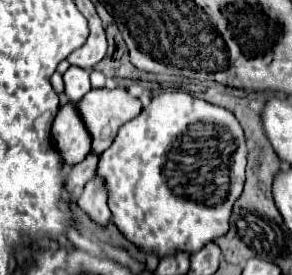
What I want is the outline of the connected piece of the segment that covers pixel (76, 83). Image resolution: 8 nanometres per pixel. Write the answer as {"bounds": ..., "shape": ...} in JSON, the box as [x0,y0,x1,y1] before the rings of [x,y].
{"bounds":[63,66,91,104],"shape":[[[71,66],[63,74],[63,82],[65,82],[65,94],[67,94],[69,102],[73,102],[73,104],[77,104],[91,90],[89,72],[81,70],[81,68],[75,68],[75,66]]]}

